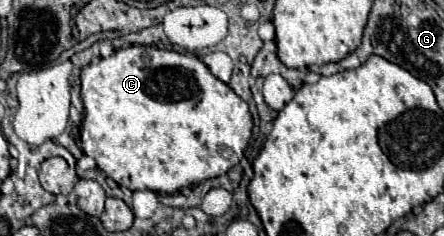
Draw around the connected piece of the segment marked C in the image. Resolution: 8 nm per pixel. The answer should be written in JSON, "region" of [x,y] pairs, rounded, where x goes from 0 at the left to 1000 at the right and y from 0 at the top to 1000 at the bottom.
{"region":[[[293,191],[239,250],[212,250],[185,292],[180,343],[189,436],[180,623],[248,758],[293,809],[338,801],[347,818],[392,818],[410,792],[495,750],[545,674],[563,597],[568,496],[559,445],[509,352],[482,335],[441,233]]]}

